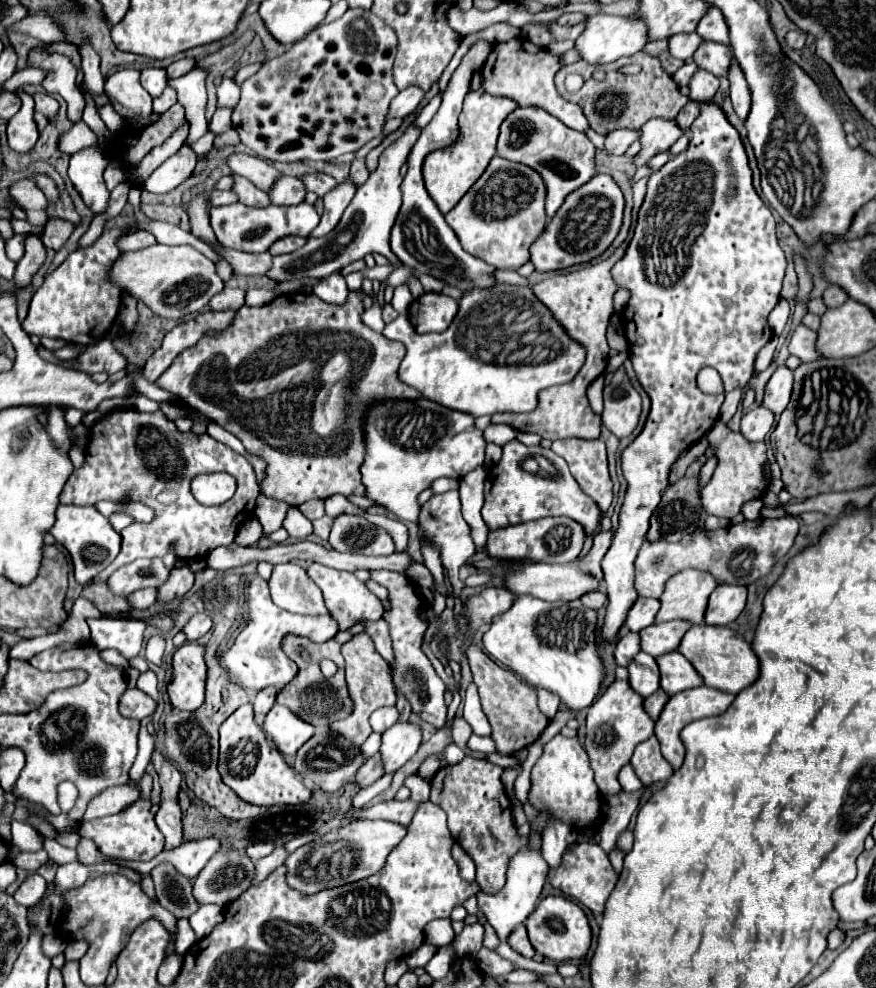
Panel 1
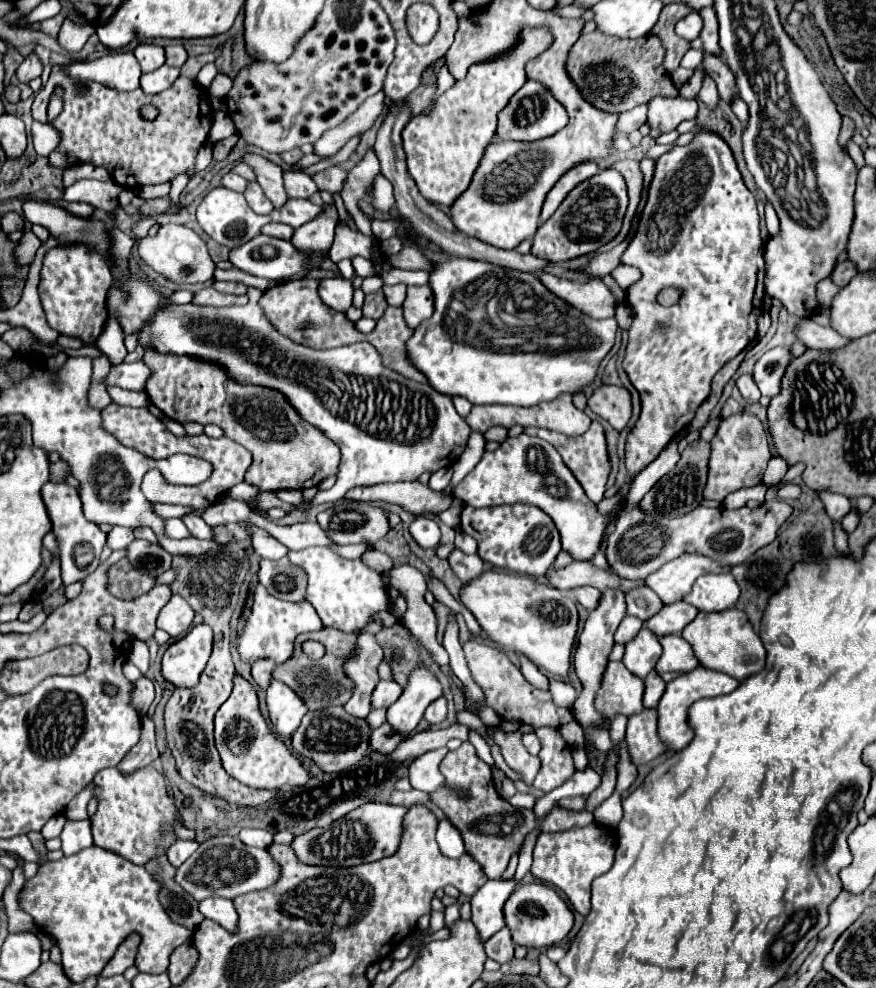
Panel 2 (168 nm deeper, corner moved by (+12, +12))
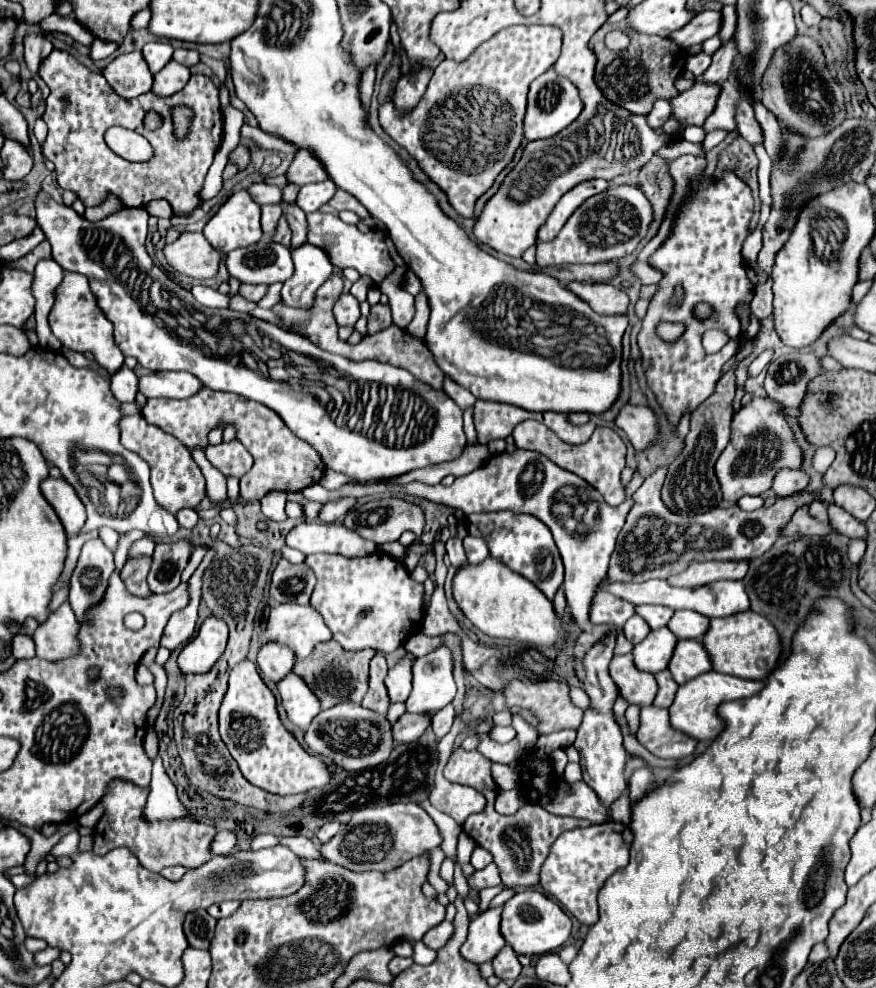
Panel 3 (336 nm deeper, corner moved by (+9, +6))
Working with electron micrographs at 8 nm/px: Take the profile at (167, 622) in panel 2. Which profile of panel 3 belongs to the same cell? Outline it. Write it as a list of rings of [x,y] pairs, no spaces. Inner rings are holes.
[[[206,554],[204,562],[200,564],[200,568],[192,574],[192,578],[188,580],[188,590],[190,590],[190,602],[174,612],[166,624],[166,630],[162,634],[162,646],[166,646],[168,650],[174,650],[182,644],[186,644],[192,634],[194,634],[194,628],[196,628],[196,618],[198,618],[198,604],[200,604],[200,578],[202,578],[202,572],[204,568],[208,566],[212,554]]]

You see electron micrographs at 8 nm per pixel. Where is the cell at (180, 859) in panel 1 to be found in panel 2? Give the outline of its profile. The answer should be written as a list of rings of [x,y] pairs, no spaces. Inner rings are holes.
[[[177,840],[169,852],[167,852],[167,860],[171,862],[171,866],[181,866],[193,852],[197,850],[197,842],[191,842],[191,840]]]

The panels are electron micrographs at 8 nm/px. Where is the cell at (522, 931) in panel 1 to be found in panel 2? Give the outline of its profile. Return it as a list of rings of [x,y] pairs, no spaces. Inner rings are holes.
[[[507,928],[499,930],[495,936],[491,936],[485,944],[485,952],[491,960],[505,964],[513,958],[513,940],[511,940],[511,932]]]

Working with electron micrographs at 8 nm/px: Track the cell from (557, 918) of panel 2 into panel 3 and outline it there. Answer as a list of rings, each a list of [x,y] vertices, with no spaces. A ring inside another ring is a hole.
[[[522,890],[516,892],[506,904],[502,912],[502,936],[506,942],[516,950],[516,948],[528,948],[528,950],[518,950],[516,954],[526,954],[526,956],[540,956],[554,952],[562,948],[562,944],[570,936],[570,918],[566,912],[550,900],[546,894],[538,890]]]

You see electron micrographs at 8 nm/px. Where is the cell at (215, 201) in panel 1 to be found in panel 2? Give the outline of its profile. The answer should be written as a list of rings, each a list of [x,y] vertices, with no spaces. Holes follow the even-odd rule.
[[[229,172],[229,174],[225,174],[225,176],[223,176],[221,184],[223,184],[225,188],[231,188],[231,190],[235,190],[235,192],[245,192],[245,188],[247,188],[247,184],[249,184],[249,182],[247,182],[245,178],[237,176],[235,172]]]

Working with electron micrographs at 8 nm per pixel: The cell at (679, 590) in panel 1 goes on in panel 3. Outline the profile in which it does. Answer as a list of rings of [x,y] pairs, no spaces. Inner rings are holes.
[[[692,562],[684,572],[666,582],[680,588],[698,588],[716,580],[740,580],[746,576],[748,562]]]

